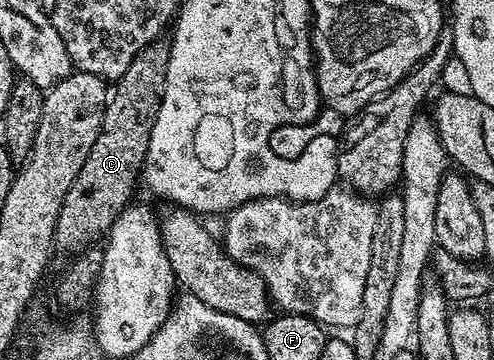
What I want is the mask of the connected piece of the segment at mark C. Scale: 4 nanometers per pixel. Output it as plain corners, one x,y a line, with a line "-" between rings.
159,38
147,44
132,60
132,66
113,85
106,101
106,111
102,113
102,125
92,150
76,182
68,190
60,206
60,214
54,231
54,246
59,253
81,253
89,249
92,240
101,241
114,225
114,219
131,201
134,187
139,187
142,165
148,154
148,138
152,138
152,126
164,98
164,86
168,82
168,58
170,46

